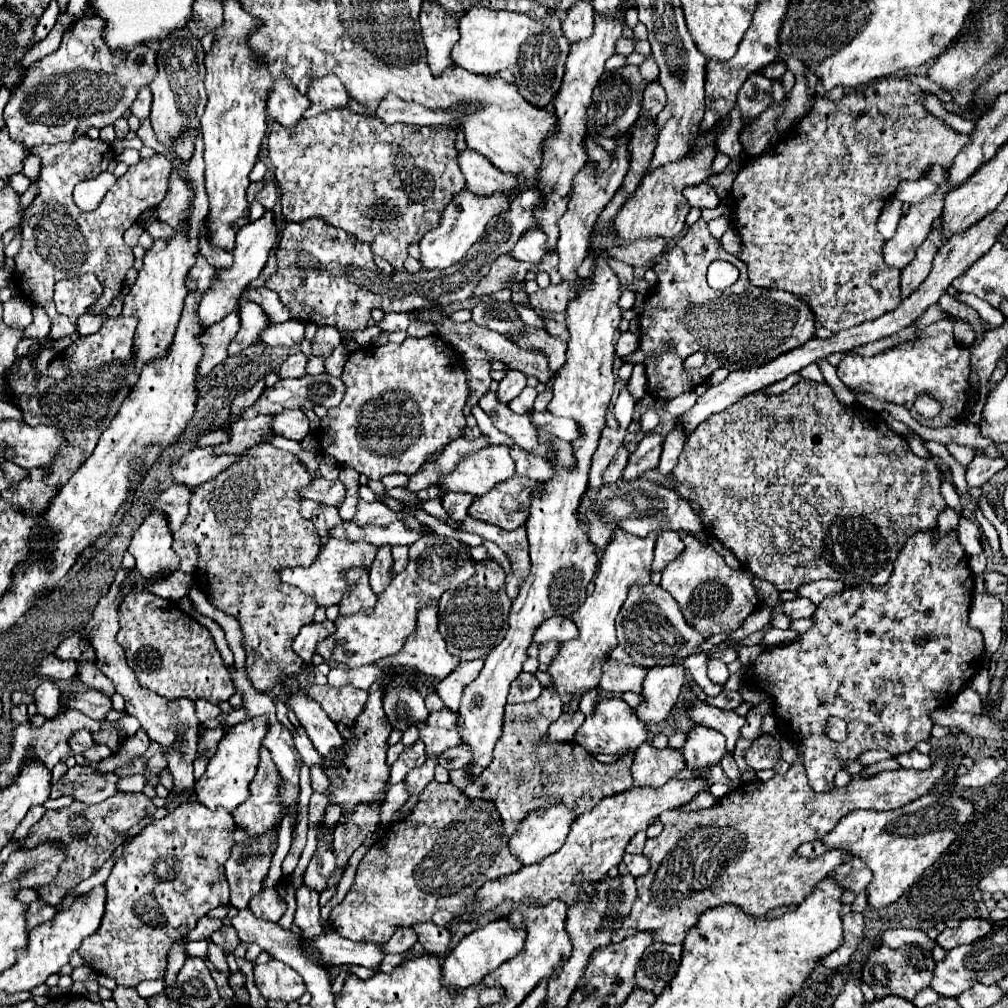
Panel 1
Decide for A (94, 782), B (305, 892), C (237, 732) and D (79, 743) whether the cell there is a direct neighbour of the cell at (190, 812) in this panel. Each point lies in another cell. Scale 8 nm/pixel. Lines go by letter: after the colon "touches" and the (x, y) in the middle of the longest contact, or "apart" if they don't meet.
A: apart
B: apart
C: touches (211, 809)
D: apart

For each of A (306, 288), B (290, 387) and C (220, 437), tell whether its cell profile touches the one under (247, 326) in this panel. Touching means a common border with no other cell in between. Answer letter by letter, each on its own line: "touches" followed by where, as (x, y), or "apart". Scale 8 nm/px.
A: apart
B: apart
C: apart

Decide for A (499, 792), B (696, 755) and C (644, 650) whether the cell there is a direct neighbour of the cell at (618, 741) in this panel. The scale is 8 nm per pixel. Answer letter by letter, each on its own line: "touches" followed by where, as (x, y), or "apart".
A: touches (583, 748)
B: apart
C: apart

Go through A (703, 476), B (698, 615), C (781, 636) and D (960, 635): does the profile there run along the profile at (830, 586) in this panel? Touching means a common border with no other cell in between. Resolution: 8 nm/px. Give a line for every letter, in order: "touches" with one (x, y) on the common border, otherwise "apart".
A: touches (821, 579)
B: apart
C: apart
D: touches (830, 594)

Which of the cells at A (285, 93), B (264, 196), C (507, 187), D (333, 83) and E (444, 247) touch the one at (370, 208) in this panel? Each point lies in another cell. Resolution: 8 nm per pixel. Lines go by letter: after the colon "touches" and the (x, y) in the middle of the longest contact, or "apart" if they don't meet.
A: touches (285, 125)
B: touches (277, 190)
C: touches (461, 170)
D: touches (324, 111)
E: touches (441, 216)

